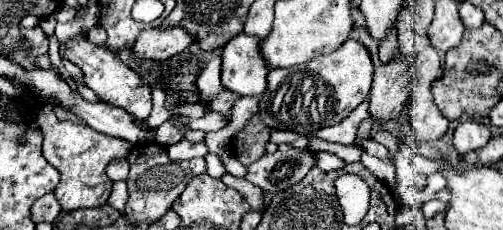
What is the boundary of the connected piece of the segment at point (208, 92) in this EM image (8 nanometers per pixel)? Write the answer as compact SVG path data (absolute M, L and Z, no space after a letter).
M213 56L213 58L205 64L203 72L201 72L199 78L197 78L197 86L199 86L203 98L213 100L213 98L223 90L219 76L221 76L221 58L219 58L219 56Z

